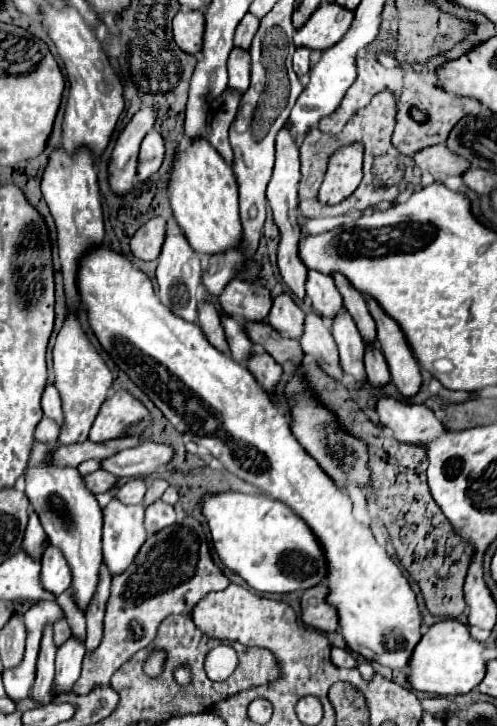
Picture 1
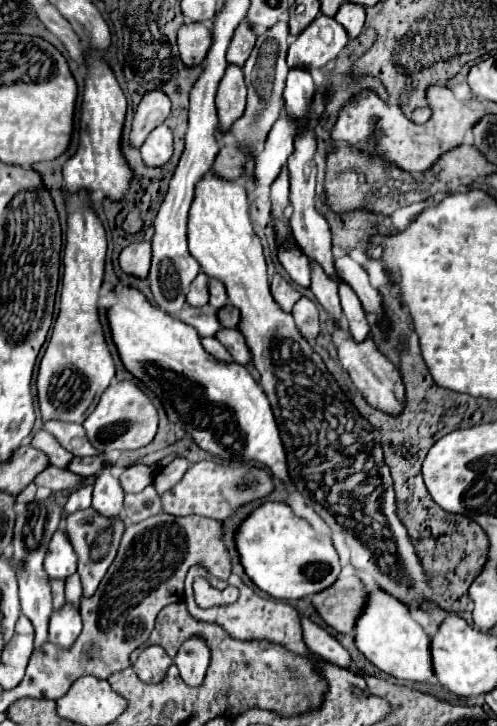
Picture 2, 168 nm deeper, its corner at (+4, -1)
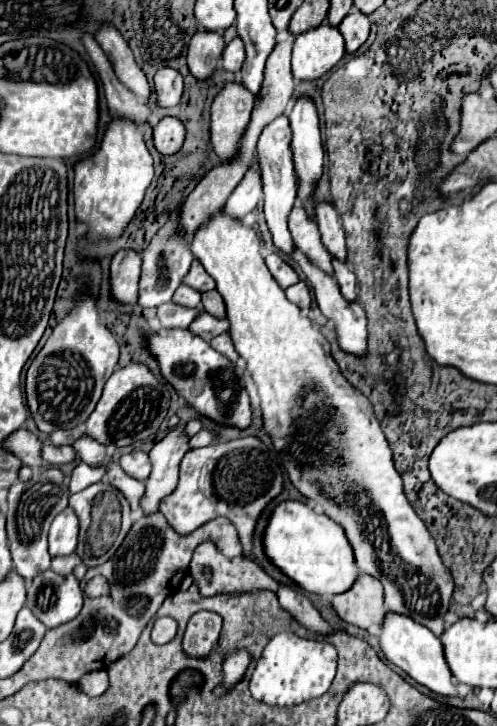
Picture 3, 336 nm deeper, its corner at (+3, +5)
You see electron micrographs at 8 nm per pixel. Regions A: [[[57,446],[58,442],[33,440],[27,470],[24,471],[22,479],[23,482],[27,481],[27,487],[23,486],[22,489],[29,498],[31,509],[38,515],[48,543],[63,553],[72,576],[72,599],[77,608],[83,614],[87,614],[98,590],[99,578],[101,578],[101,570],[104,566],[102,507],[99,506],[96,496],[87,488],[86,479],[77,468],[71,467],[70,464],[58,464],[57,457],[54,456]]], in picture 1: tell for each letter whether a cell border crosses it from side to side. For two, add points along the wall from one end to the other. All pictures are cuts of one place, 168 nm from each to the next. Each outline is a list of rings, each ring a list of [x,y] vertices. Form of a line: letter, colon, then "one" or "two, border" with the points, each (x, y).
A: one

